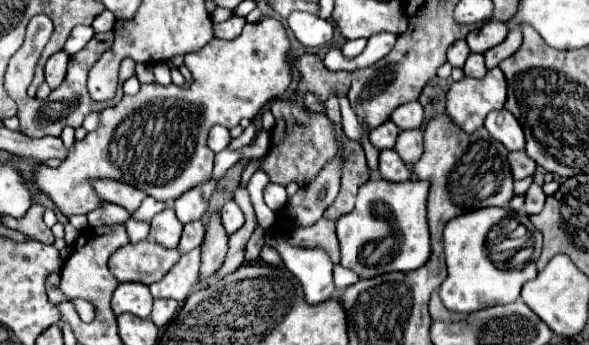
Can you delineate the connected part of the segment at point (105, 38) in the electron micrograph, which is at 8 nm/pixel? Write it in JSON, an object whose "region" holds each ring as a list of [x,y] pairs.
{"region":[[[112,31],[108,33],[96,33],[92,37],[92,41],[76,55],[70,57],[70,63],[68,63],[68,73],[66,73],[66,79],[62,81],[60,87],[56,87],[44,101],[42,99],[36,99],[36,97],[26,97],[22,99],[22,103],[18,103],[18,119],[20,119],[20,131],[26,135],[26,137],[44,137],[44,135],[52,135],[52,137],[60,137],[62,129],[66,125],[70,127],[80,127],[84,117],[92,111],[102,111],[106,107],[112,107],[116,105],[120,99],[122,99],[122,83],[134,75],[134,67],[136,63],[132,59],[124,59],[122,65],[120,65],[120,87],[118,87],[118,93],[112,101],[106,101],[106,103],[98,103],[94,101],[90,95],[88,95],[88,89],[86,89],[86,77],[88,77],[88,71],[90,67],[94,65],[94,61],[106,51],[110,49],[114,43],[114,35]]]}

